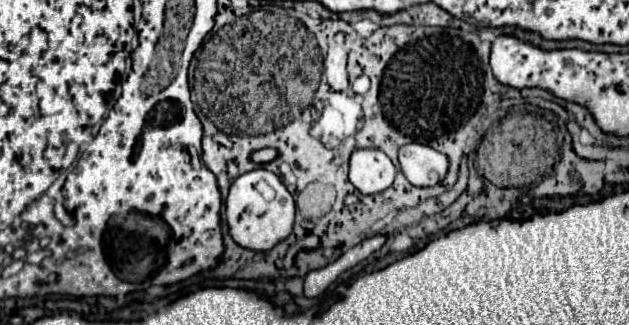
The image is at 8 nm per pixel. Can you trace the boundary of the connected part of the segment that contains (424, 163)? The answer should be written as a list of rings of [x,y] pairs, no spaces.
[[[412,142],[400,148],[402,174],[408,178],[410,184],[418,188],[436,186],[438,182],[442,182],[448,172],[448,164],[448,156],[436,152],[430,146]]]

